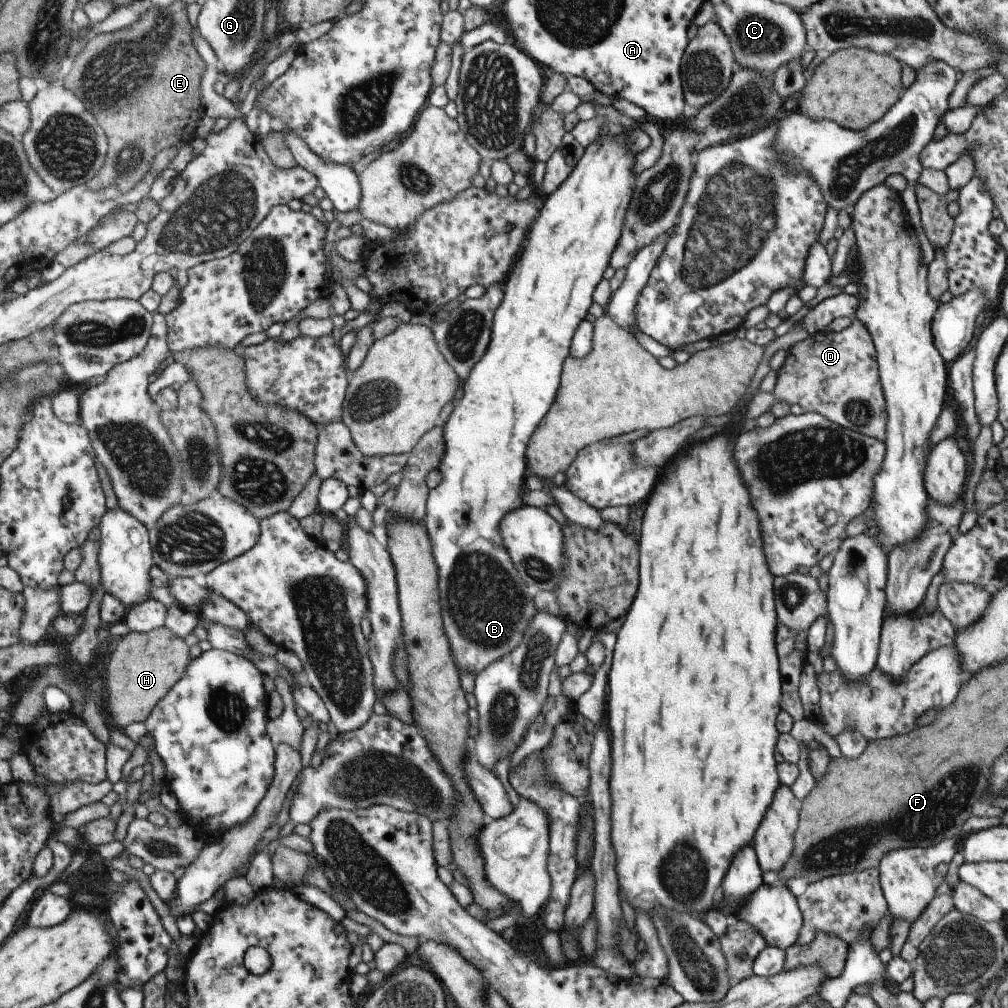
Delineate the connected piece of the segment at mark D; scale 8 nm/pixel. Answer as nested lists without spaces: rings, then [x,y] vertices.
[[[852,318],[839,332],[823,331],[808,335],[786,350],[770,393],[757,390],[750,396],[745,417],[757,418],[771,405],[783,400],[798,404],[804,412],[816,412],[835,425],[883,441],[886,436],[885,401],[880,385],[876,352],[865,326]]]

